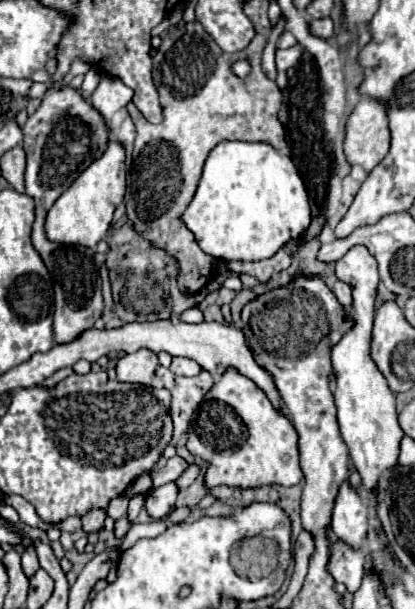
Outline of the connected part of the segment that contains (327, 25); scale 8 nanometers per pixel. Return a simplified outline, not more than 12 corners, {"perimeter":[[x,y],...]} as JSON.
{"perimeter":[[330,16],[312,20],[310,28],[316,36],[332,38],[334,22]]}

